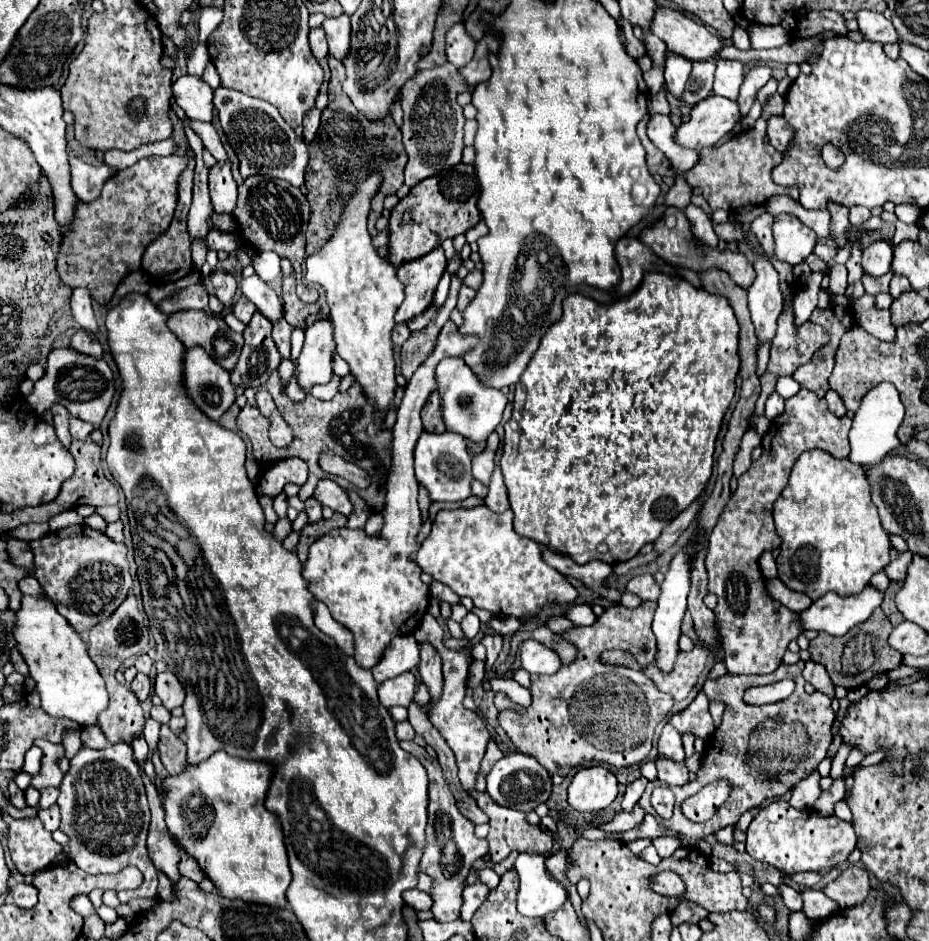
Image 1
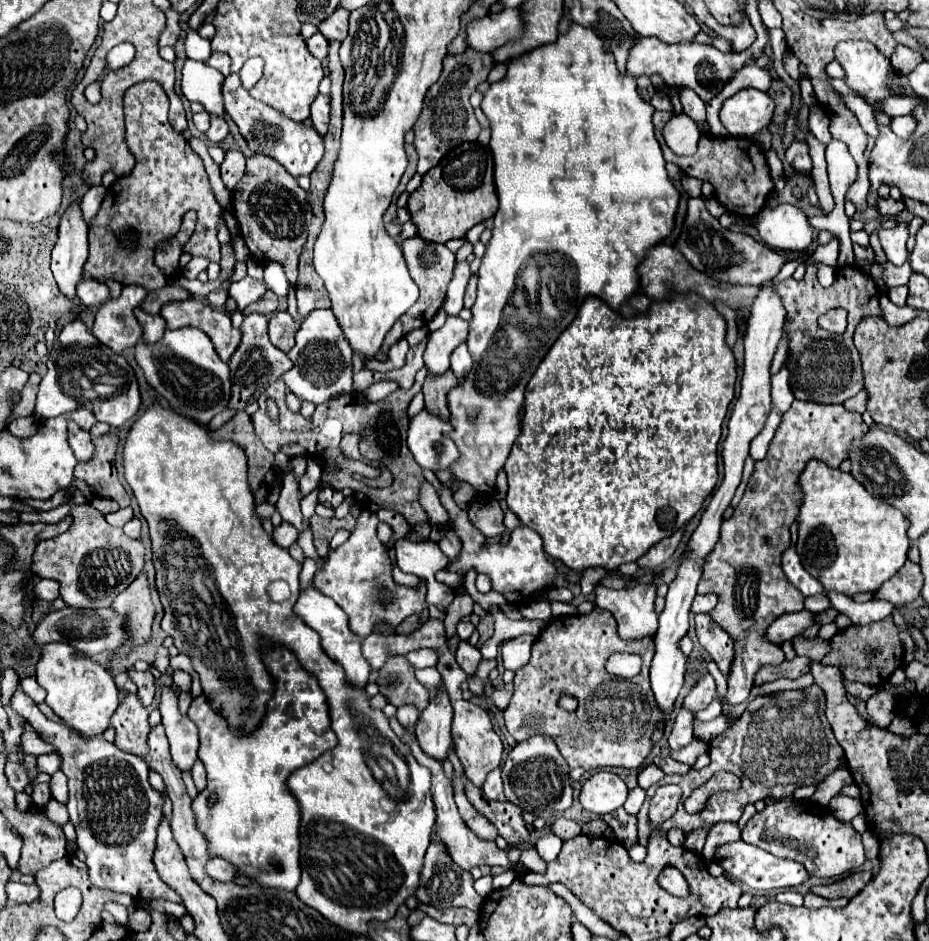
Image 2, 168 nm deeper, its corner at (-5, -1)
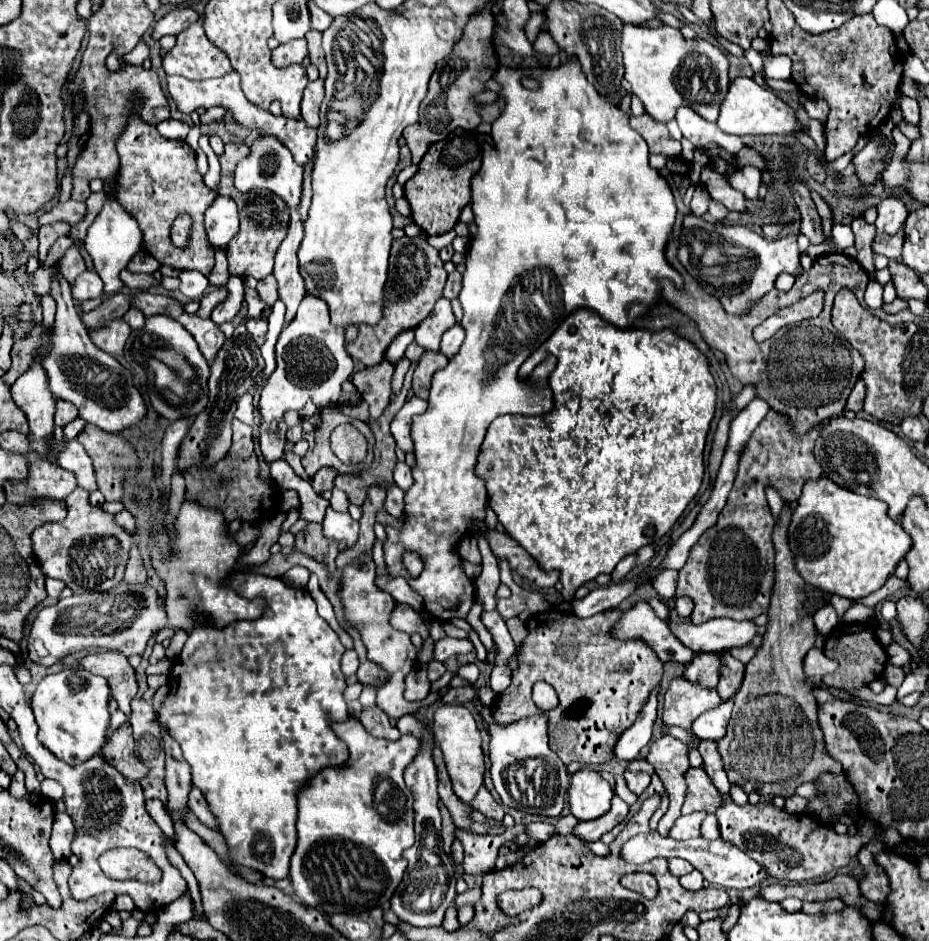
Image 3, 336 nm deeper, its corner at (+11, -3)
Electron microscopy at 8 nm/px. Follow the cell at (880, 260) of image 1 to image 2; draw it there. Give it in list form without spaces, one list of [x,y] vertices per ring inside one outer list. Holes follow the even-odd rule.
[[[900,223],[894,229],[880,229],[878,231],[880,245],[886,253],[886,261],[892,265],[902,265],[908,259],[906,251],[906,239],[908,239],[908,229],[906,223]]]

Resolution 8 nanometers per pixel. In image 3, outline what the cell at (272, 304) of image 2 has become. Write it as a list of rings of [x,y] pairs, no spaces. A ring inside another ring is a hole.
[[[268,275],[266,279],[262,279],[256,289],[258,289],[262,301],[266,301],[268,305],[274,305],[274,301],[278,299],[278,283],[276,283],[274,275]]]

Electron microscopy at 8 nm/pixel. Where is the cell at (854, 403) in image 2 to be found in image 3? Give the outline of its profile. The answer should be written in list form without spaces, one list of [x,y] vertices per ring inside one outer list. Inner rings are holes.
[[[860,379],[860,381],[854,385],[854,389],[852,389],[850,397],[848,397],[846,409],[852,409],[854,413],[862,411],[862,405],[864,405],[864,395],[866,395],[866,385],[864,385],[864,381]]]

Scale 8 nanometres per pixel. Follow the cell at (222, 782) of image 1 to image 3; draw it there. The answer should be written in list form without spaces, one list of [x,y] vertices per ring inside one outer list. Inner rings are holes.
[[[238,571],[232,573],[224,579],[224,583],[234,589],[240,597],[244,599],[264,599],[266,601],[266,609],[262,613],[262,617],[252,619],[252,621],[234,621],[230,625],[226,625],[224,629],[218,629],[216,625],[210,625],[206,621],[206,617],[200,613],[200,619],[194,619],[194,627],[192,627],[192,635],[188,637],[180,657],[174,661],[174,667],[170,671],[170,693],[164,699],[164,703],[158,709],[158,719],[162,723],[162,727],[168,731],[170,737],[174,737],[182,751],[184,751],[184,759],[190,763],[192,767],[192,781],[194,785],[204,793],[210,811],[218,817],[220,823],[220,831],[230,847],[230,855],[238,865],[246,865],[252,867],[260,873],[264,873],[266,877],[272,879],[284,879],[288,877],[290,871],[290,857],[296,849],[296,841],[298,841],[298,831],[296,831],[296,801],[298,801],[298,791],[304,789],[308,785],[308,781],[312,779],[312,775],[316,775],[318,771],[322,771],[324,767],[340,767],[348,761],[348,747],[346,743],[336,737],[332,725],[346,721],[350,717],[346,701],[344,701],[344,689],[346,689],[346,681],[344,675],[340,671],[340,657],[344,655],[344,645],[340,643],[338,635],[332,631],[332,627],[316,613],[316,603],[310,597],[306,587],[292,587],[288,585],[284,579],[272,579],[266,575],[258,575],[252,571]]]

